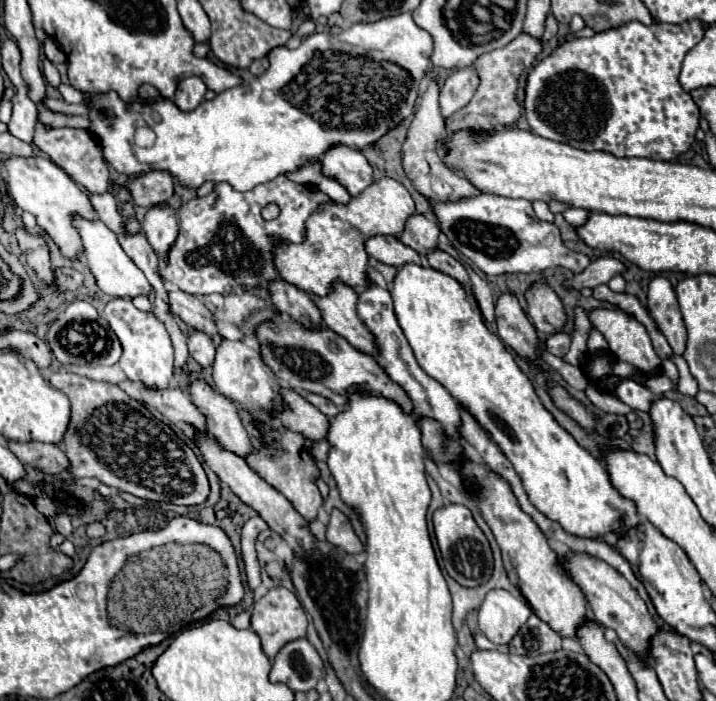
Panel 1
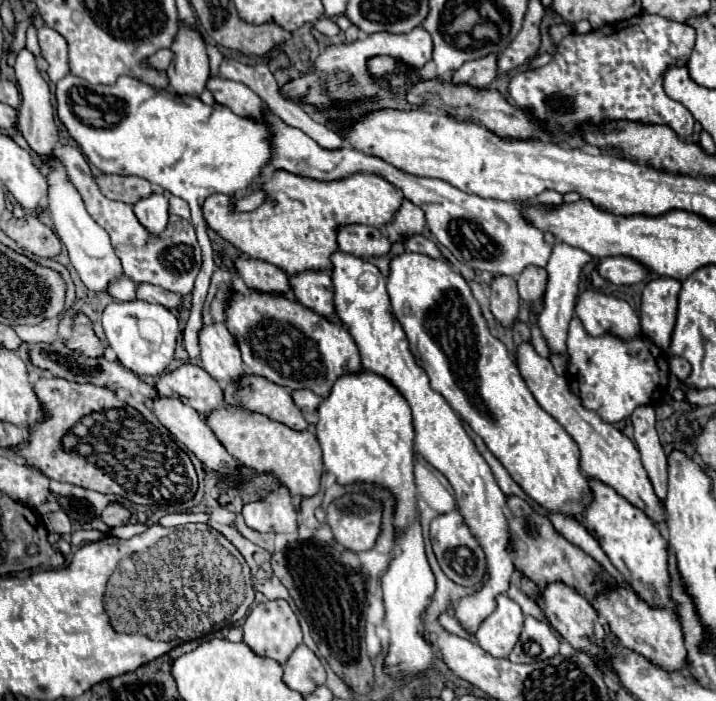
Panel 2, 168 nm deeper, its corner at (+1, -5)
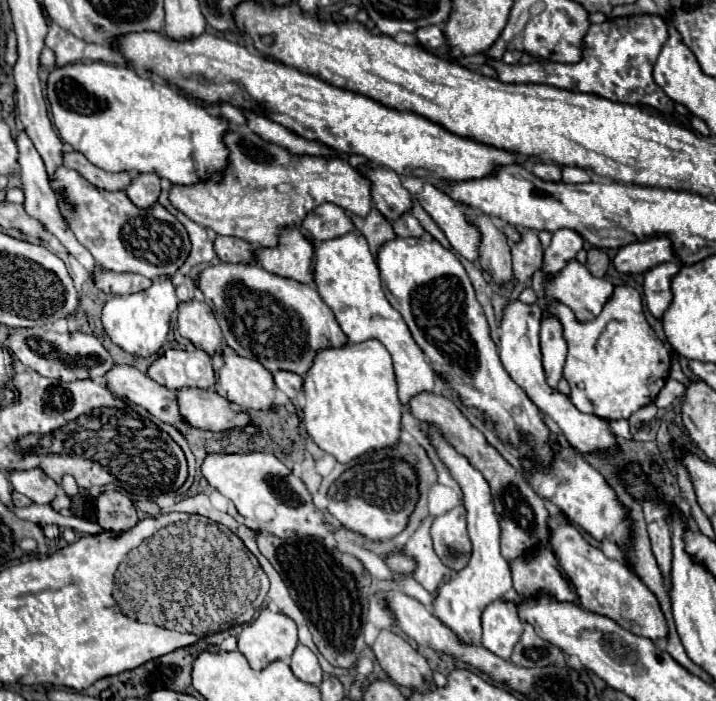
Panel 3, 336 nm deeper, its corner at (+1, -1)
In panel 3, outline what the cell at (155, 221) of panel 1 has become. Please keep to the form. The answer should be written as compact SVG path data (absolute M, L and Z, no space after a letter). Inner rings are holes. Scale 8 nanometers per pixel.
M156 173L134 175L132 183L126 189L126 195L136 207L148 209L160 195L160 177L156 177Z

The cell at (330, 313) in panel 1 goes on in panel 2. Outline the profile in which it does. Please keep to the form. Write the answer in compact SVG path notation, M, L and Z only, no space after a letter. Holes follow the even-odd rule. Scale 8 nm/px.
M304 271L304 273L290 277L290 285L292 285L294 297L304 307L312 309L314 313L326 317L332 323L340 323L340 321L336 321L336 313L332 313L332 277L330 277L330 273L326 273L326 271Z

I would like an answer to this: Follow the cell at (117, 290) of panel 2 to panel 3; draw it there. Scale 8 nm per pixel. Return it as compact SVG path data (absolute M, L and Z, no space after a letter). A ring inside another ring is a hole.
M22 131L20 135L18 135L18 139L16 139L16 145L18 145L18 163L20 163L20 181L22 181L22 189L24 189L24 209L26 209L26 213L32 217L32 219L36 219L36 221L40 221L44 227L46 227L46 231L50 231L66 249L68 249L68 253L70 255L74 255L76 257L76 261L80 263L80 265L84 265L90 273L94 271L94 265L96 265L96 261L94 261L94 257L90 255L90 251L88 249L84 249L78 241L76 241L76 237L74 237L74 233L68 229L68 223L64 221L64 217L62 217L62 213L60 213L60 209L58 209L58 201L56 201L56 195L54 195L54 191L52 191L52 187L50 187L50 181L48 181L48 173L46 173L46 167L44 167L44 161L42 161L42 157L38 155L38 151L36 151L36 147L34 147L34 143L30 141L30 137Z

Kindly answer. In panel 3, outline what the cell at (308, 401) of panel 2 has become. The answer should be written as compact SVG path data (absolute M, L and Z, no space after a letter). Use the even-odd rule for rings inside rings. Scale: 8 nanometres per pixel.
M274 371L274 385L286 393L288 397L298 397L302 393L302 377L296 373L288 373L288 371Z

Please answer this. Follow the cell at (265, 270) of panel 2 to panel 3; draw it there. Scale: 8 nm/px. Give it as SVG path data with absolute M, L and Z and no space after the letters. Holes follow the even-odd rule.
M222 237L214 239L214 253L220 261L228 263L250 263L254 259L254 247L238 237Z

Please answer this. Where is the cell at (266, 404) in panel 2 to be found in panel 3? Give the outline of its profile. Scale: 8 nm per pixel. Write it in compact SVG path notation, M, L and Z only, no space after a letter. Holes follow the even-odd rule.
M224 345L224 365L216 375L216 393L246 409L274 409L274 379L256 359L240 357Z

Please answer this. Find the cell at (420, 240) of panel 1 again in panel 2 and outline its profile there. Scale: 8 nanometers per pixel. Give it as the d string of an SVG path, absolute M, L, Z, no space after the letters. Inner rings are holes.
M408 199L402 201L398 217L386 227L386 235L392 243L396 243L400 237L408 239L412 235L424 235L426 233L426 217L424 211L416 205L412 205Z

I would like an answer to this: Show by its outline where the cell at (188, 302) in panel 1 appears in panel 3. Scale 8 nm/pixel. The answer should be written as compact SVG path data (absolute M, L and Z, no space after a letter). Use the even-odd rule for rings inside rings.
M96 265L94 273L92 273L94 285L98 289L102 289L104 293L112 293L112 295L130 295L130 293L138 293L144 291L152 285L150 279L136 275L136 273L112 273L102 269L100 265Z

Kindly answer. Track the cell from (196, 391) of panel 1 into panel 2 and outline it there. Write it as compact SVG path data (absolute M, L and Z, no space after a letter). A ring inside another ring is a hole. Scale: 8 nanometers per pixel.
M190 363L160 375L156 389L162 397L180 397L180 401L192 405L202 417L224 405L222 387L202 367Z

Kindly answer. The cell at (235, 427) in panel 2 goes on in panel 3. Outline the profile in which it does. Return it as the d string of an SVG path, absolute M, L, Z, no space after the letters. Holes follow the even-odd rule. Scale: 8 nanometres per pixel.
M178 389L176 391L180 415L192 425L208 431L228 431L242 427L246 433L256 433L248 415L234 411L230 403L214 389Z

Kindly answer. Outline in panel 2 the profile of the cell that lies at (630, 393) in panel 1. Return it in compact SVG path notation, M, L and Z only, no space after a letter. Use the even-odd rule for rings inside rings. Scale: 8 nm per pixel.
M640 405L632 413L632 425L634 425L634 441L642 455L642 463L648 471L648 477L654 485L654 491L660 499L666 497L666 453L660 445L658 433L656 433L656 413L652 405Z

